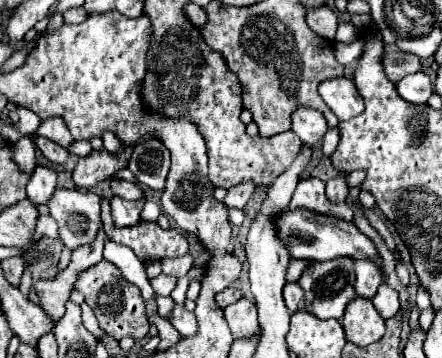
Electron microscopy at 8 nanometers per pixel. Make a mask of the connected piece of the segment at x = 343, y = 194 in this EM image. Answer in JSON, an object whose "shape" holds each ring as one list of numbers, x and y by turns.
{"shape":[[334,177,326,183,326,197,332,203,344,203,348,197,348,185,344,181,344,177]]}

